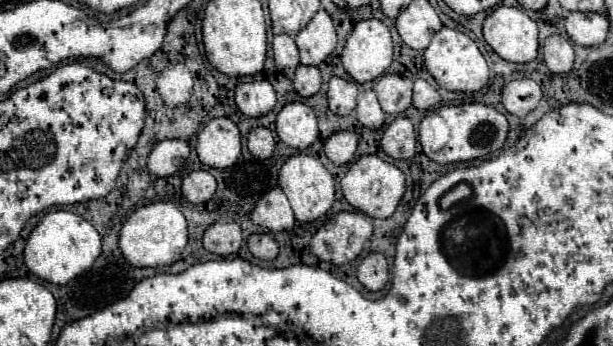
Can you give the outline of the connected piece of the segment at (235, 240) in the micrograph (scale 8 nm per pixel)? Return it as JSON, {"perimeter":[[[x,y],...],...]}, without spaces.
{"perimeter":[[[216,222],[204,232],[204,248],[218,256],[238,254],[242,242],[242,230],[236,222]]]}

